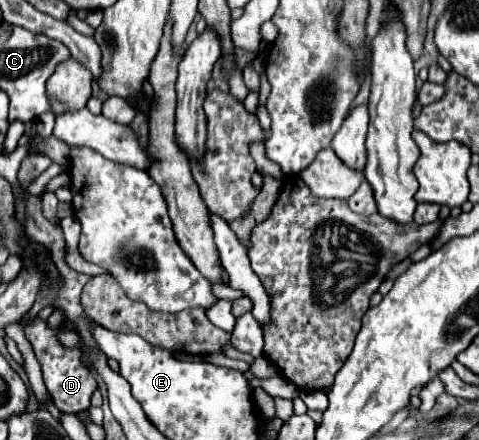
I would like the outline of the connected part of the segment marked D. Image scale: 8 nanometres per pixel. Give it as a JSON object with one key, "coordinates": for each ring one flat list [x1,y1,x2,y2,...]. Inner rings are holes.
{"coordinates":[[34,319,28,327,26,327,26,339,32,343,34,355,42,367,42,375,44,375,44,383,48,387,48,393,52,397,52,403,62,411,62,413,82,413,90,407,90,397,96,389,96,379,90,373,88,367,84,367,82,363,82,353,68,351,62,349,62,345,58,345,58,339,54,337,56,329,48,329,48,325,40,319]]}

